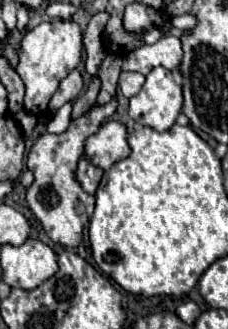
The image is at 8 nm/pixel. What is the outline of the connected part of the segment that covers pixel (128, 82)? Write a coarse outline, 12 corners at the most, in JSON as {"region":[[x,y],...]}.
{"region":[[121,72],[119,90],[135,96],[145,84],[139,72]]}

